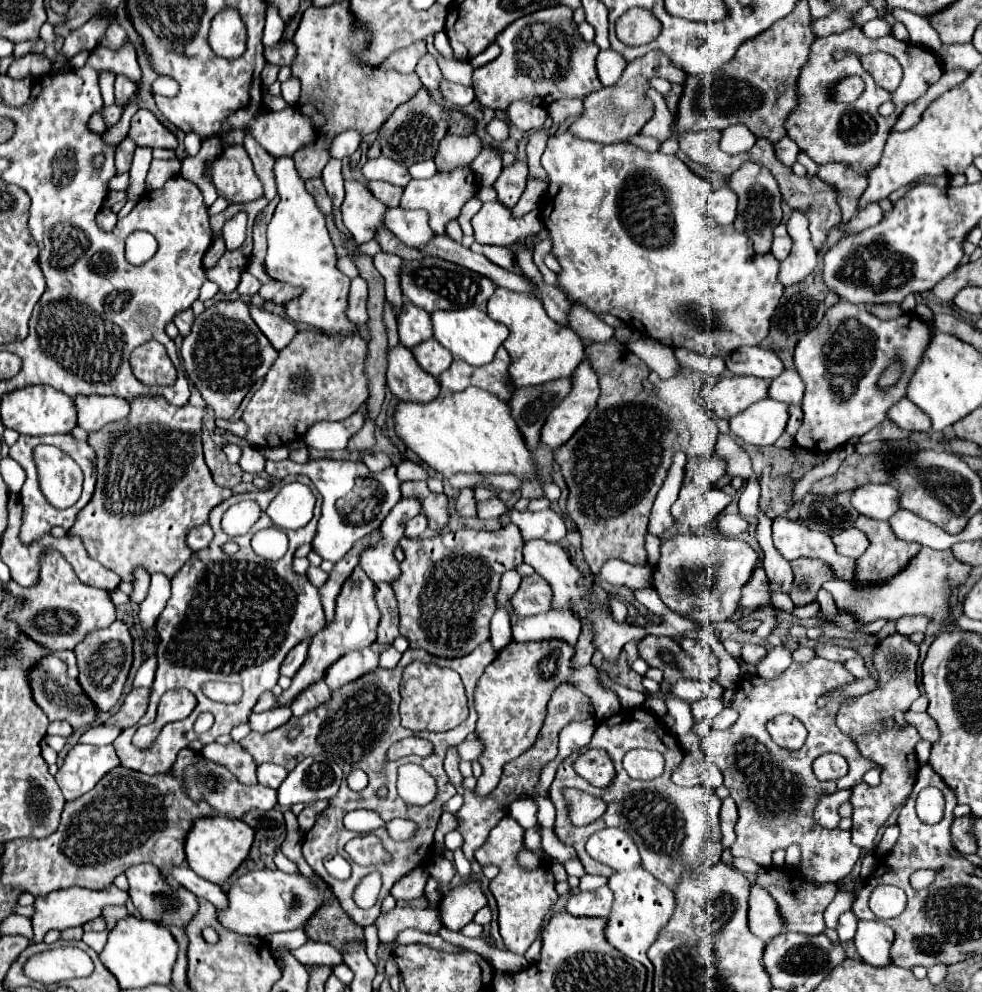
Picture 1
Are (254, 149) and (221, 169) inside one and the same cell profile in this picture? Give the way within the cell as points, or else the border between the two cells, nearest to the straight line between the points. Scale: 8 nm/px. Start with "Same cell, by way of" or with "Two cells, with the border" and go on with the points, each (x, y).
Two cells, with the border (244, 146), (245, 151), (247, 151), (249, 157), (251, 158), (251, 161), (253, 162), (255, 173), (261, 178), (261, 181), (263, 182), (264, 196)

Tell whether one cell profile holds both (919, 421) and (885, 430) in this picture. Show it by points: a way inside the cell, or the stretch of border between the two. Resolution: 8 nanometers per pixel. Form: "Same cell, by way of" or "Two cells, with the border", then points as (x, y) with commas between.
Two cells, with the border (887, 418), (891, 419), (892, 422), (895, 422), (896, 426), (899, 426), (901, 427), (901, 429), (910, 432)

